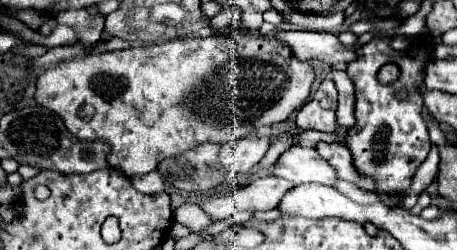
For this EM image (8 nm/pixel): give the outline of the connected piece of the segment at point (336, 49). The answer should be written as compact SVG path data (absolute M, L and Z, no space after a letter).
M281 32L275 38L287 42L297 58L311 58L319 62L353 62L357 56L353 46L345 46L333 34L319 32Z

